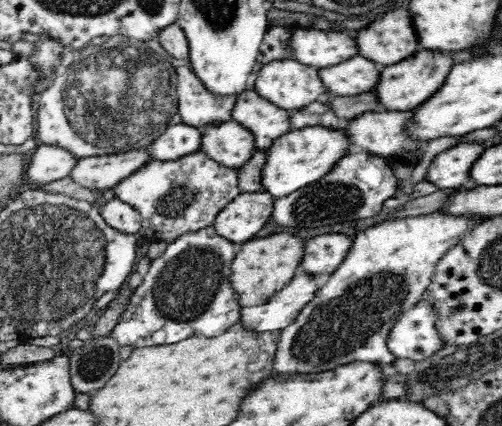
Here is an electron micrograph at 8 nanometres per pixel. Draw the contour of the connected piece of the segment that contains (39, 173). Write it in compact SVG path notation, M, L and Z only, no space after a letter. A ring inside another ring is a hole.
M38 144L30 154L26 180L46 184L70 176L79 158L62 146Z

